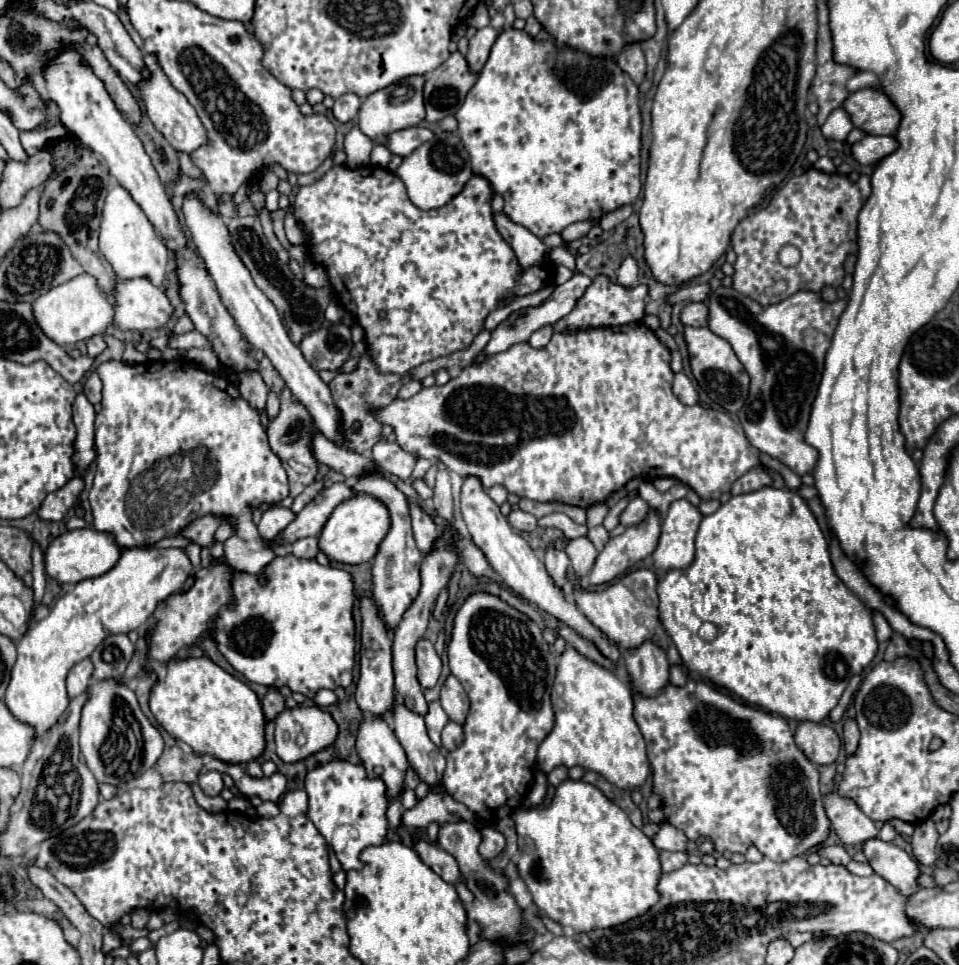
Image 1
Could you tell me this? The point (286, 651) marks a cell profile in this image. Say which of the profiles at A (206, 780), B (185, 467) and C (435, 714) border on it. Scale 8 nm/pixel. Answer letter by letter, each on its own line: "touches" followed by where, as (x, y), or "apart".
A: apart
B: touches (263, 571)
C: apart

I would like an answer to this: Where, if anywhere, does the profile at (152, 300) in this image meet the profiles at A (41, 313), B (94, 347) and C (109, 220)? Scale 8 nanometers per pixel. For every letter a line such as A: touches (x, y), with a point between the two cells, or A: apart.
A: touches (113, 310)
B: apart
C: touches (140, 277)

